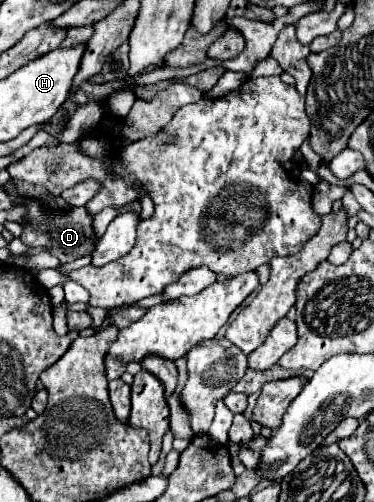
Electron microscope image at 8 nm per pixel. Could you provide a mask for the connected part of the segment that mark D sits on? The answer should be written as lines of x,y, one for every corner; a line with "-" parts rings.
29,200
29,224
23,224
21,242
29,248
43,248
57,256
61,262
73,262
85,254
91,254
97,246
93,238
93,214
85,206
69,208
69,212
45,212
37,200

